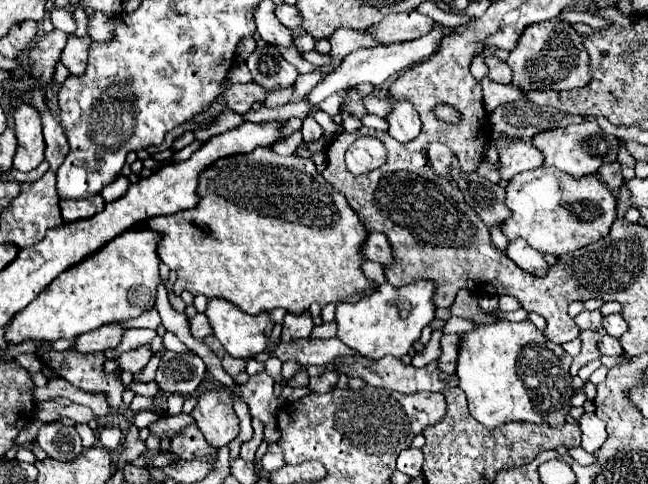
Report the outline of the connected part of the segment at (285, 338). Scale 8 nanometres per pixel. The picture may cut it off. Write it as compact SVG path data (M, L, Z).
M305 312L305 316L289 316L289 314L285 314L281 342L291 342L291 340L307 338L311 328L313 328L313 320L311 320L311 316L307 312Z

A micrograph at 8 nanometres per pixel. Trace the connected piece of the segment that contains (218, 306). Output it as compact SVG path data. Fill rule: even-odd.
M211 298L205 316L209 318L213 336L235 358L249 358L263 352L273 328L269 316L249 316L223 298Z

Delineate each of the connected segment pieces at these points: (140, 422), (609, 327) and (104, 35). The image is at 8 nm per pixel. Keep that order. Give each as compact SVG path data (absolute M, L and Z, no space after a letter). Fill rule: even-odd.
M141 410L137 416L135 416L135 424L137 428L149 428L151 424L155 424L159 420L159 416L151 410Z
M611 314L611 316L605 316L603 318L603 328L607 330L609 336L621 338L623 332L627 330L627 324L625 324L625 320L623 320L621 314Z
M95 10L93 16L89 18L87 22L87 34L91 40L97 40L97 42L105 42L111 38L113 34L113 24L111 24L111 18L105 16L103 12Z

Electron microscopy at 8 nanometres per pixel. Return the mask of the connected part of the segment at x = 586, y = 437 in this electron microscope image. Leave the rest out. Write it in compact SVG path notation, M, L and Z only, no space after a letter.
M583 414L579 418L579 426L581 426L581 434L583 434L583 444L581 446L587 452L593 454L607 440L605 422L601 418L597 418L595 414Z

